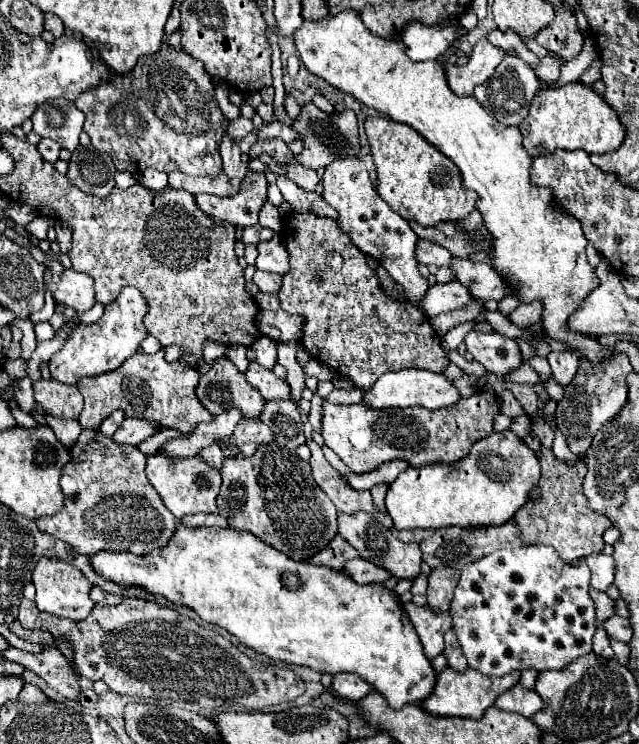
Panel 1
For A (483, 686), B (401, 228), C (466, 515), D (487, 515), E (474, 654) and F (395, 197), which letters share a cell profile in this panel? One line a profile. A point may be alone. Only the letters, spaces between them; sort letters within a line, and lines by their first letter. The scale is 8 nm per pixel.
A
B
C D
E
F

